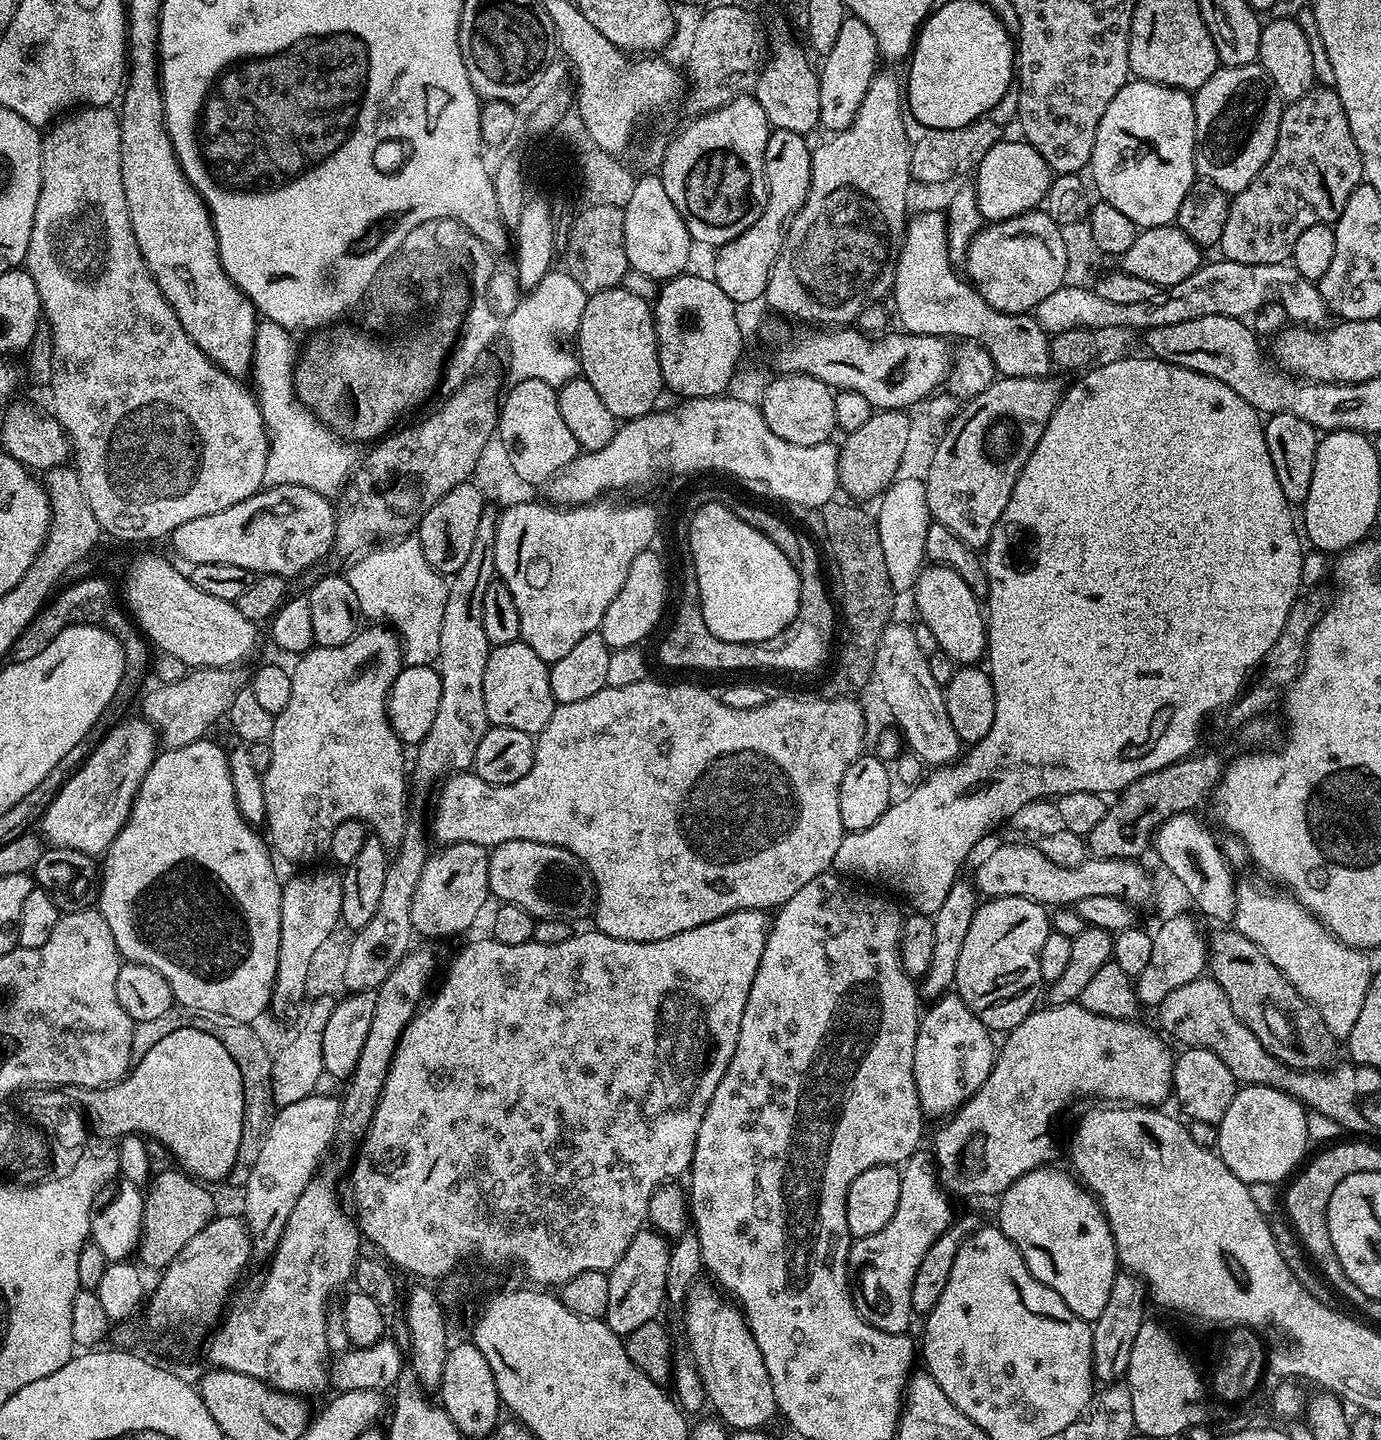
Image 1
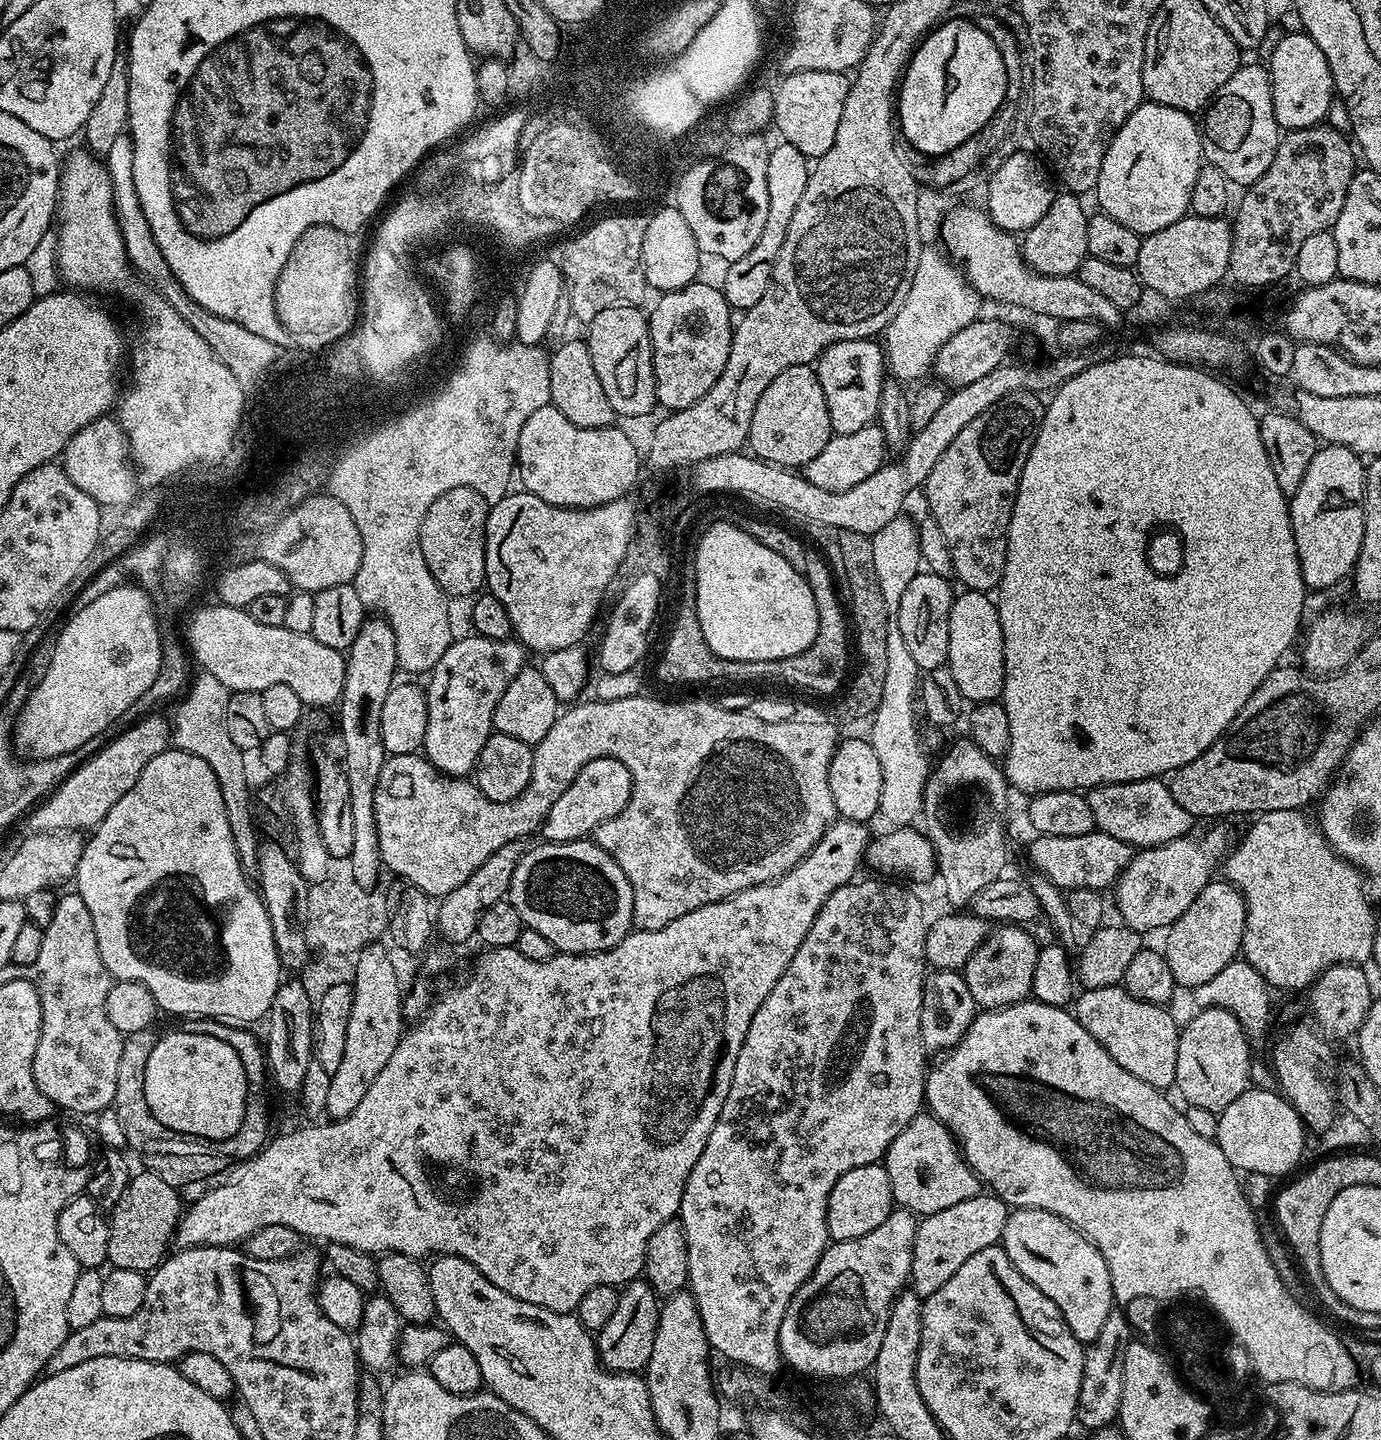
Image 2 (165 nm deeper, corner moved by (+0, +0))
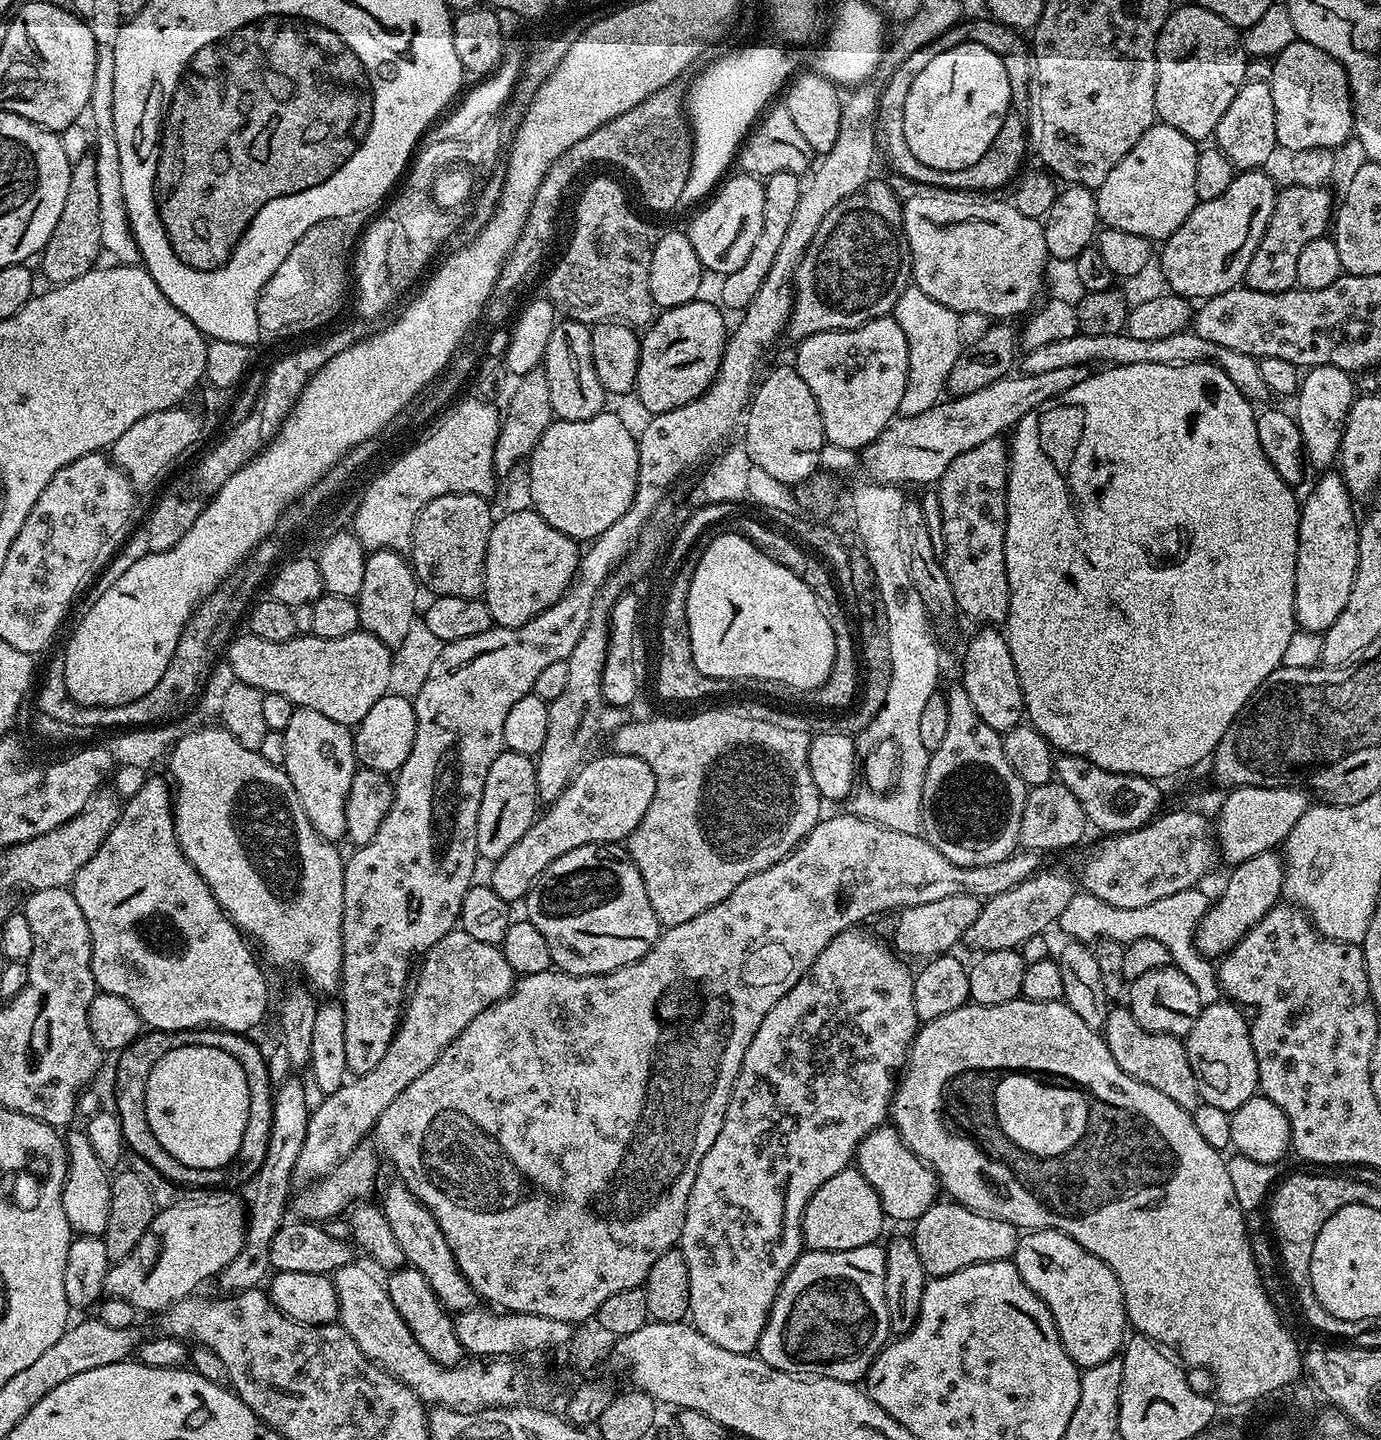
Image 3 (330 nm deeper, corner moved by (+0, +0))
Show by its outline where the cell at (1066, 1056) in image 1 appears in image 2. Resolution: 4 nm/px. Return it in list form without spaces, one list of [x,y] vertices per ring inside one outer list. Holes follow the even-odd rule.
[[[931,1114],[915,1116],[910,1126],[890,1142],[890,1150],[882,1163],[890,1178],[893,1201],[920,1218],[938,1214],[938,1210],[947,1210],[949,1206],[966,1202],[966,1198],[974,1198],[982,1192],[982,1181],[964,1160],[956,1137]]]

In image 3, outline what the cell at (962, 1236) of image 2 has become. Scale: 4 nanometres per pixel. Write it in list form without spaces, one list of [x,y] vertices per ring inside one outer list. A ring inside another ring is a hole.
[[[955,1202],[947,1203],[932,1204],[926,1214],[914,1221],[916,1232],[911,1233],[918,1258],[922,1258],[922,1266],[929,1277],[949,1276],[966,1266],[1015,1257],[1021,1233],[1014,1225],[997,1216],[984,1216],[963,1208]]]

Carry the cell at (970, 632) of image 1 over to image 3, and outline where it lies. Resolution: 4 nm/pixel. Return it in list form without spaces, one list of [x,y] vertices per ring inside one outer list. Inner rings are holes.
[[[984,626],[972,632],[970,639],[972,641],[969,642],[968,649],[964,652],[964,677],[962,677],[964,689],[966,694],[970,694],[970,703],[974,706],[974,710],[978,710],[978,718],[982,718],[982,722],[986,722],[986,726],[1003,734],[1015,724],[1021,723],[1026,716],[1022,686],[1018,682],[1018,674],[1014,670],[1014,658],[1008,649],[1007,635],[999,627]]]

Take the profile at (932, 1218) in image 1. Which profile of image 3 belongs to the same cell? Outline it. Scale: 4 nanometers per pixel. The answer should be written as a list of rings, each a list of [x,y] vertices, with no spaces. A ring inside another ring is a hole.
[[[879,1243],[837,1252],[801,1252],[768,1311],[768,1321],[758,1345],[760,1359],[783,1372],[807,1374],[809,1377],[825,1376],[851,1384],[863,1381],[868,1375],[868,1367],[890,1340],[884,1254],[885,1249]]]

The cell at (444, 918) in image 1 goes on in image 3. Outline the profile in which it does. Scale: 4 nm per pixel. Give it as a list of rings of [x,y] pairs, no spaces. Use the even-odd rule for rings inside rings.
[[[593,755],[572,777],[568,789],[551,801],[545,812],[543,809],[537,815],[530,830],[526,830],[502,858],[494,861],[490,886],[498,898],[523,901],[532,883],[554,858],[562,858],[562,854],[570,854],[570,850],[578,850],[578,846],[627,841],[638,822],[642,822],[646,810],[650,810],[650,802],[654,802],[654,770],[650,770],[642,758],[607,755]]]

